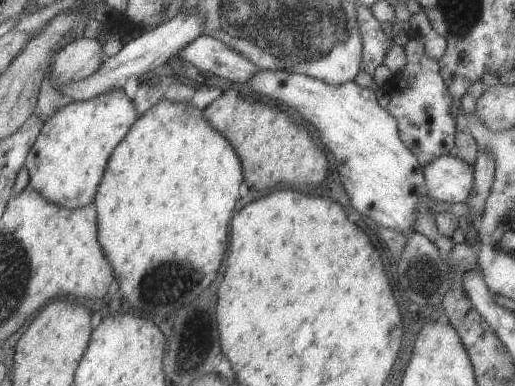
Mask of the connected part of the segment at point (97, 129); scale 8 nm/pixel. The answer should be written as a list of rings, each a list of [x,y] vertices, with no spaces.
[[[113,90],[86,101],[73,101],[59,108],[44,123],[27,156],[29,187],[51,203],[70,210],[91,206],[113,152],[128,137],[139,118],[134,100],[129,101],[123,90]]]

